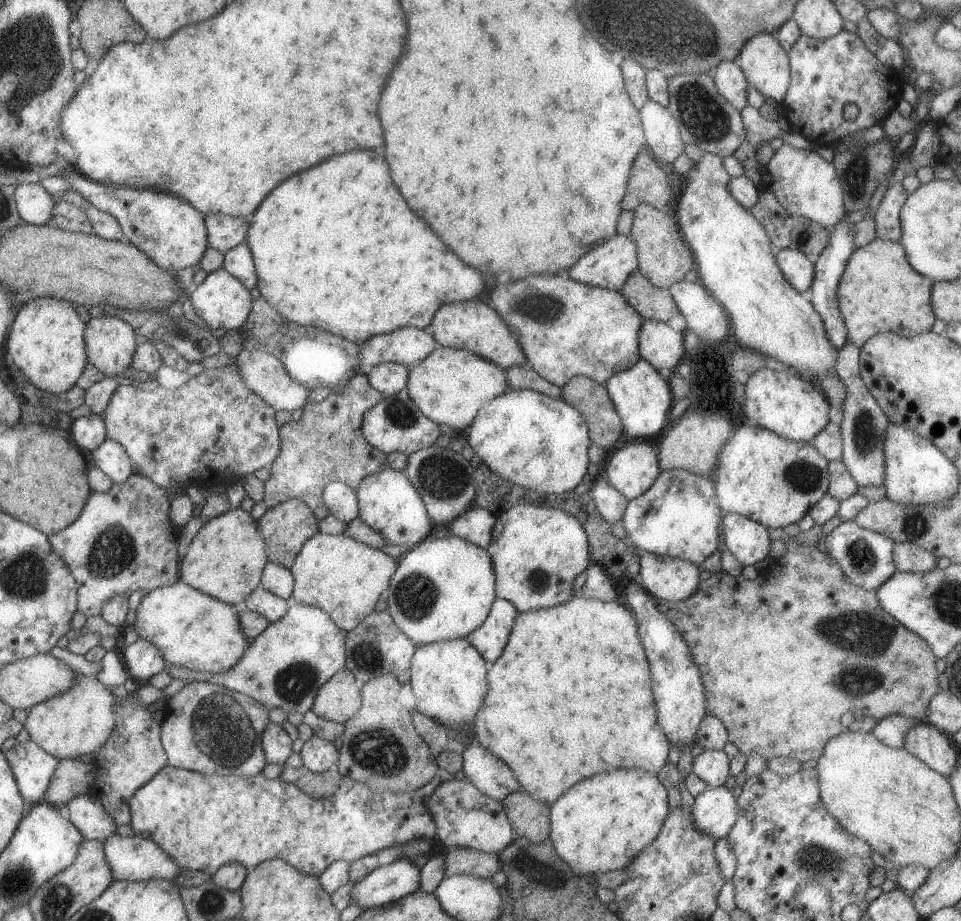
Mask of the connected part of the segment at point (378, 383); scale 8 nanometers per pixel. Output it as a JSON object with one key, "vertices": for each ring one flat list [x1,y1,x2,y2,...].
{"vertices":[[380,363,373,366,366,375,370,386,387,396,407,388,409,368,398,363]]}

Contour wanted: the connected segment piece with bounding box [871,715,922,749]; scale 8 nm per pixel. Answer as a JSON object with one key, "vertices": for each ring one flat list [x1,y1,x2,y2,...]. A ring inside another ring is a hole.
{"vertices":[[888,715,878,722,871,732,886,746,901,749,905,746,907,732,917,724,922,724,922,722,914,717]]}

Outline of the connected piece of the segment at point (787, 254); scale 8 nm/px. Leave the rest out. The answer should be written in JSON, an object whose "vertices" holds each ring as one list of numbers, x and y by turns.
{"vertices":[[789,246,775,252,778,266,786,280,798,292,808,295,814,282,815,264,802,251,791,249]]}

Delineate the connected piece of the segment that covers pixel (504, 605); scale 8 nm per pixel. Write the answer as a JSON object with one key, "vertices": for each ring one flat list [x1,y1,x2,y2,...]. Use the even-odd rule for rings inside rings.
{"vertices":[[496,598,484,624,466,637,489,664,502,656,518,613,518,609,511,602]]}

